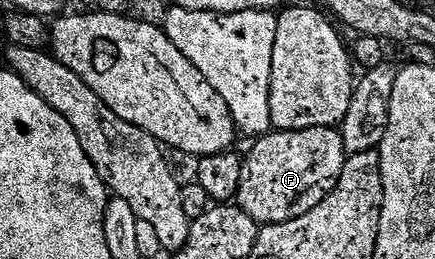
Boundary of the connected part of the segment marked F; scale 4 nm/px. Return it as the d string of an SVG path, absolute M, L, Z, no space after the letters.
M331 126L299 130L270 131L258 137L249 154L242 159L243 173L240 177L239 192L236 203L241 210L247 212L258 225L285 223L287 220L298 219L299 216L311 212L334 190L346 166L348 152L340 129Z

